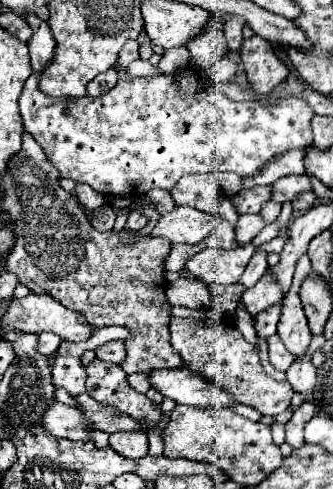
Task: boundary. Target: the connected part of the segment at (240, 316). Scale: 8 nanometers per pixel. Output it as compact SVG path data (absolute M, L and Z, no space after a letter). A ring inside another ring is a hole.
M238 301L238 307L235 313L236 328L242 333L246 341L253 345L256 352L259 352L257 334L254 329L252 316L244 309L244 304Z

